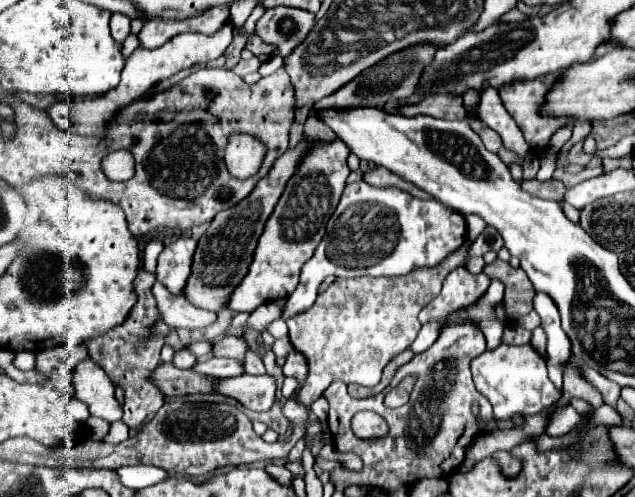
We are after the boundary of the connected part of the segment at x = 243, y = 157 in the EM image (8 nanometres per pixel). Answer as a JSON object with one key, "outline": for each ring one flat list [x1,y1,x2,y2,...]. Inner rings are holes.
{"outline":[[234,134,226,146,226,168,236,178,248,178,258,172,264,146,248,134]]}

